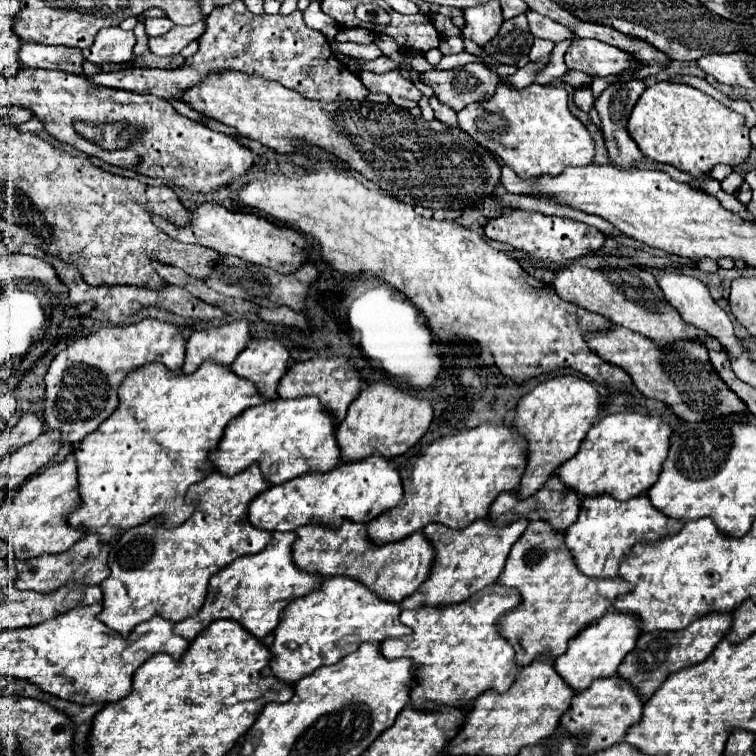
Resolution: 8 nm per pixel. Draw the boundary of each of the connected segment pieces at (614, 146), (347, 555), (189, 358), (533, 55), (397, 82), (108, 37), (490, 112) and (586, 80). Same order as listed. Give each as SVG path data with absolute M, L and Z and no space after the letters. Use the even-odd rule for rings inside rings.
M634 61L634 69L632 71L624 71L620 73L624 79L630 79L630 81L622 81L622 83L614 83L610 85L608 89L604 89L604 93L598 97L596 101L596 109L598 109L598 115L600 115L600 121L602 121L602 133L604 133L604 143L606 143L606 149L608 149L608 157L610 157L610 163L620 167L620 169L634 169L638 163L644 163L646 157L642 155L642 151L638 149L638 145L634 143L634 139L630 137L626 125L628 125L628 117L638 101L638 97L642 95L642 91L646 89L644 87L644 81L640 79L632 79L630 75L636 73L638 69L642 67L640 61Z
M344 521L340 529L328 529L322 525L304 525L296 529L296 541L292 545L292 559L302 571L310 571L320 577L344 575L366 585L380 599L400 603L412 595L430 575L434 551L422 533L414 533L398 543L374 545L366 537L366 525Z
M232 321L206 331L194 331L186 343L186 361L182 373L196 371L204 361L230 365L248 341L248 321Z
M536 39L534 45L532 45L532 51L530 51L530 61L538 61L546 55L550 55L554 49L554 43L552 41L542 41L542 39Z
M396 69L386 71L382 75L376 75L376 73L370 73L370 71L362 71L360 79L372 93L386 93L390 97L390 101L396 103L402 109L418 107L418 101L422 97L422 93L414 87L414 83L402 79Z
M108 27L96 35L92 47L82 49L84 57L96 65L104 63L126 63L132 59L132 49L136 45L134 31L124 31L120 27Z
M500 83L494 97L484 103L474 103L458 113L458 123L468 135L472 135L482 147L488 147L496 157L502 159L520 179L538 179L540 175L560 175L568 165L590 165L594 157L594 141L588 129L568 111L568 93L562 87L536 85L526 89L512 89Z
M569 70L561 78L563 83L569 84L575 89L591 85L593 77L581 72Z

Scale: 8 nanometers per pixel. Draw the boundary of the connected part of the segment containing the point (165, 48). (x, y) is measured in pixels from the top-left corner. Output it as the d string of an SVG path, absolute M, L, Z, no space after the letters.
M200 21L200 23L194 23L194 25L188 25L188 27L180 27L180 25L174 25L166 35L160 35L160 37L152 37L150 39L150 51L158 57L166 57L166 55L178 55L190 41L196 41L202 33L204 33L204 27L206 23Z

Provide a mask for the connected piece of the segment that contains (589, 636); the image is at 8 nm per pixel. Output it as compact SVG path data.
M608 611L604 617L588 625L584 631L580 631L580 635L576 635L568 643L568 651L554 661L554 669L568 683L570 689L584 691L590 687L592 681L600 677L612 677L612 673L616 673L626 653L634 649L638 635L640 635L640 621L636 621L636 617L628 613Z

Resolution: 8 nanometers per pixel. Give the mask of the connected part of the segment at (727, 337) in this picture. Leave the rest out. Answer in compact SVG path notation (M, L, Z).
M660 271L660 273L656 273L656 281L660 283L660 289L664 291L666 299L676 307L676 311L680 313L680 317L682 317L686 323L690 323L690 325L694 325L696 329L702 329L702 331L706 331L710 337L718 339L720 345L722 345L732 357L740 357L740 355L744 353L744 343L734 335L734 327L732 327L730 317L728 317L726 311L722 311L722 309L718 307L718 303L710 297L710 293L708 293L708 289L706 289L706 285L704 285L702 281L698 281L696 277L680 275L680 273L676 273L676 271L670 271L670 273Z

